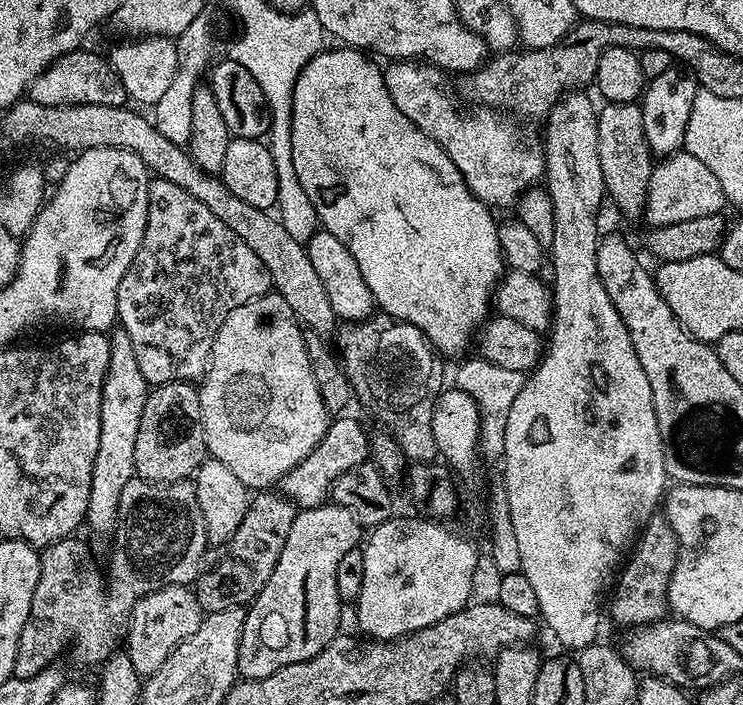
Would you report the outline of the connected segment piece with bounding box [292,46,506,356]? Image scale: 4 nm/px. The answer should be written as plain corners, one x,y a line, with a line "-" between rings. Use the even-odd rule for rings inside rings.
336,46
336,49
325,50
317,54
302,70
296,79
292,95
292,153
294,154
294,172
298,174
298,182
302,182
302,190
316,207
316,219
322,223
323,231
334,234
354,254
354,262
358,262
358,270
362,270
362,278
366,278
366,286
370,286
373,301
380,304
385,313
395,320
413,324
422,330
431,346
441,356
460,356
468,348
472,335
489,319
488,307
494,304
494,289
499,285
506,272
504,255
500,253
498,238
498,220
495,220
493,209
483,204
468,188
462,178
458,166
446,154
446,150
434,138
430,138
390,98
390,90
386,90
384,73
381,65
376,65
363,51
351,46

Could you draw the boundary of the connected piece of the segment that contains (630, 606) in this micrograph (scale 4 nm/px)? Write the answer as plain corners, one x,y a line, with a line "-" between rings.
656,514
640,533
638,543
630,559
623,565
614,584
616,597
612,600
612,620
616,624
643,626
653,624
656,620
665,619
669,611
666,589
668,580
676,565
676,536
663,515

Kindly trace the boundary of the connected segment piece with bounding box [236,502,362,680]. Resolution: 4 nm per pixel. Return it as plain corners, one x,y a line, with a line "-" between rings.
325,502
319,504
317,508
302,508
297,511
294,526
290,526
290,534
286,537
286,546
282,546
278,566
274,566
274,574
270,574
266,586
262,586
262,590
256,593
244,613
242,638
238,646
236,663
237,673
243,679
266,678
282,666
290,666
294,662
306,662
326,647
341,631
342,601
338,594
336,567
338,561
346,554
346,550
357,547
361,540
362,529
359,522
354,518
354,514
350,514
350,510
342,506

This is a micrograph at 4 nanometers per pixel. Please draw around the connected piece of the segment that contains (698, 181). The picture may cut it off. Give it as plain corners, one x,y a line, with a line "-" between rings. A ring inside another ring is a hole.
681,150
661,159
653,167
648,201
642,216
649,220
652,228
661,228
674,222
690,222
690,218
706,218
715,212
723,213
724,208
726,201
718,178
714,178
714,173
703,162
698,162
698,158

